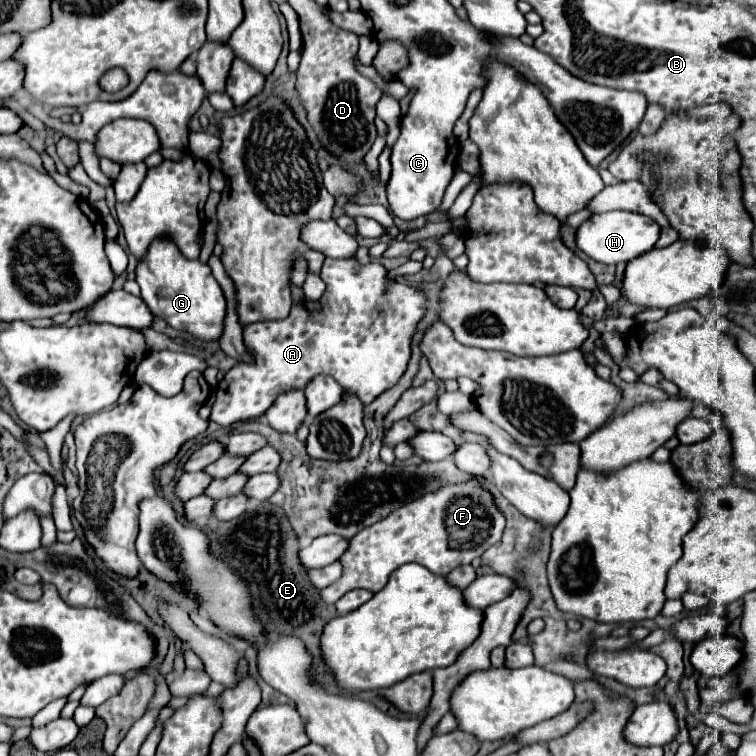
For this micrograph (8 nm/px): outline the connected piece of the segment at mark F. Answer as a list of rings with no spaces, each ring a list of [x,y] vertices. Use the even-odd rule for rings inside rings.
[[[476,481],[446,485],[436,493],[422,495],[406,503],[402,509],[392,511],[386,519],[362,529],[350,539],[348,551],[340,557],[344,575],[322,589],[326,603],[336,603],[352,589],[368,589],[378,593],[392,571],[404,563],[418,563],[436,575],[448,575],[458,565],[472,563],[488,547],[500,541],[504,529],[504,515],[496,509],[492,495]]]

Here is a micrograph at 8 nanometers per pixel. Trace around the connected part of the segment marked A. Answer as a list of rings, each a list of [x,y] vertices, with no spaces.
[[[328,257],[328,259],[324,261],[322,271],[320,271],[322,281],[326,283],[326,291],[324,291],[324,295],[322,295],[322,299],[320,299],[318,303],[306,301],[306,299],[304,299],[304,293],[302,293],[302,287],[292,285],[292,299],[294,299],[294,305],[292,305],[292,311],[290,311],[288,319],[284,319],[284,321],[262,321],[262,323],[254,323],[252,327],[244,327],[244,343],[256,351],[256,359],[254,359],[254,363],[236,363],[236,365],[224,375],[224,379],[222,379],[222,381],[218,383],[218,387],[216,387],[216,401],[214,401],[214,405],[212,405],[212,415],[210,415],[210,419],[212,419],[214,423],[222,425],[222,427],[228,427],[228,425],[232,425],[232,423],[236,423],[236,421],[256,419],[256,417],[260,417],[260,415],[264,415],[264,413],[268,411],[268,407],[274,403],[274,399],[276,399],[280,393],[286,393],[286,391],[290,391],[290,389],[300,389],[300,387],[304,389],[304,387],[308,385],[308,381],[310,381],[312,377],[316,377],[316,375],[332,375],[332,377],[344,387],[344,393],[356,393],[364,405],[372,403],[372,399],[376,399],[376,397],[378,397],[380,393],[384,393],[388,387],[396,385],[398,379],[400,379],[400,375],[404,373],[404,369],[406,369],[406,365],[408,365],[408,359],[410,359],[410,337],[414,335],[416,325],[418,325],[418,321],[422,319],[422,315],[424,315],[426,297],[424,297],[424,293],[422,293],[420,289],[402,285],[402,283],[396,283],[396,281],[388,281],[388,279],[386,279],[386,273],[388,273],[386,267],[380,265],[380,263],[376,263],[376,261],[372,261],[372,263],[368,263],[368,265],[360,265],[356,259],[330,259],[330,257]]]

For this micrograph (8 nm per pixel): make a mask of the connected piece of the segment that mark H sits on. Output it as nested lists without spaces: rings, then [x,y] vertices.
[[[606,211],[606,213],[594,213],[592,219],[580,225],[576,243],[594,261],[616,265],[616,263],[628,263],[630,259],[636,259],[638,255],[644,255],[650,249],[654,249],[658,237],[660,237],[660,225],[654,219],[632,211]]]

